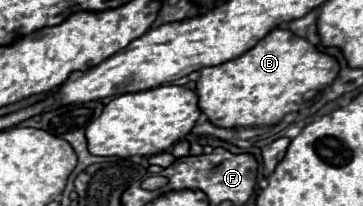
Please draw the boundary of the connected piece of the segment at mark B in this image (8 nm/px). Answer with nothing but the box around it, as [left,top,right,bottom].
[197,28,339,128]

